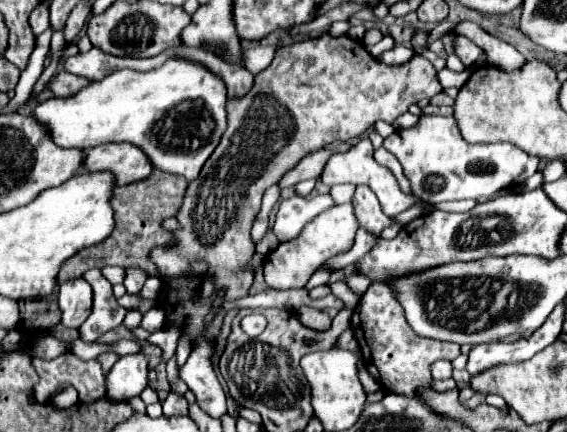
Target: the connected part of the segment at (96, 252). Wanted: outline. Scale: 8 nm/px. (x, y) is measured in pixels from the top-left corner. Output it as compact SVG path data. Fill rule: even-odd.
M153 169L153 173L141 181L135 181L135 183L129 183L123 187L115 187L113 199L111 199L113 201L111 207L115 209L113 233L105 241L85 247L85 249L77 251L73 257L69 257L59 269L57 283L77 279L91 267L101 269L103 265L99 265L99 263L121 263L119 267L145 267L145 271L149 271L149 275L157 277L157 269L153 267L153 263L147 261L147 253L155 245L167 245L173 241L173 235L161 227L161 221L165 217L173 217L179 211L181 199L185 195L185 187L187 187L185 177L175 175L175 173L163 173L159 169Z

